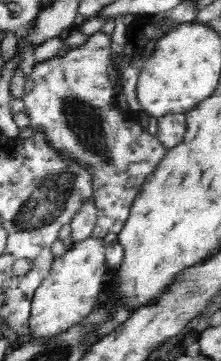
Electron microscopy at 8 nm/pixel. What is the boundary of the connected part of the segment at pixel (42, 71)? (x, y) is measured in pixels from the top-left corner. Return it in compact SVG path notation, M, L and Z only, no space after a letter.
M100 31L90 36L90 39L88 39L88 41L86 41L83 45L64 50L58 56L54 56L53 59L41 60L41 63L34 66L32 74L27 75L25 79L26 83L24 84L24 95L22 95L24 106L26 106L24 113L29 116L29 125L33 127L34 131L43 132L43 134L47 136L47 139L50 140L56 148L62 149L64 152L68 152L68 154L75 156L75 159L82 160L83 163L87 163L87 167L90 167L91 171L94 171L95 178L92 179L94 197L92 200L94 201L98 212L97 222L91 235L98 236L106 236L108 233L120 233L120 230L124 227L124 224L128 219L132 202L135 200L137 193L146 182L146 179L158 167L160 159L162 159L166 153L166 148L162 145L162 143L160 143L160 140L156 135L149 134L138 120L125 120L124 115L121 115L115 107L115 104L113 103L114 94L112 94L112 86L110 86L111 80L109 77L109 64L111 60L110 44L111 35L106 35L104 32Z

